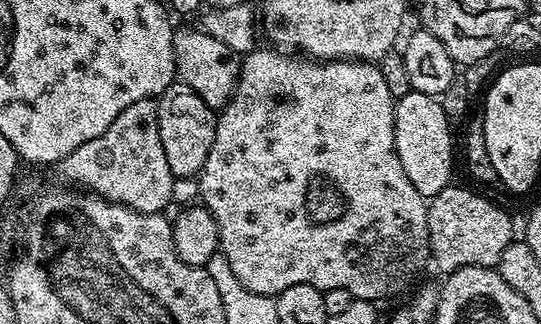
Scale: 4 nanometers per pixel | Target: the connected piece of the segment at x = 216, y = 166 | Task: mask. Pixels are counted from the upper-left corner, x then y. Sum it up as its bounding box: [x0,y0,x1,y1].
[198,49,432,301]

